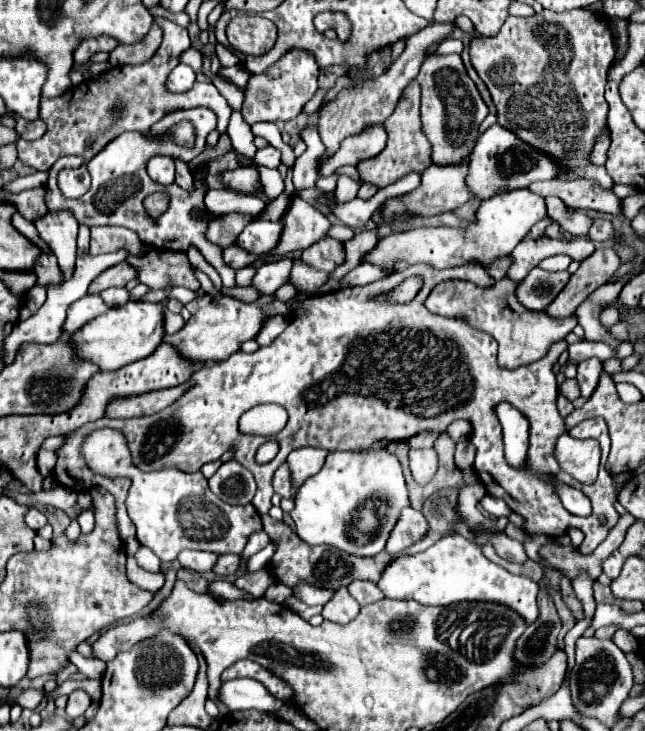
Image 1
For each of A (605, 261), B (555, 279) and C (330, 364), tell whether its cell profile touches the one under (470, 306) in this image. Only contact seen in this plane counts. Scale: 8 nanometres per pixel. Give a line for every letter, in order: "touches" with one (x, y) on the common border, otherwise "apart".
A: touches (556, 317)
B: touches (522, 304)
C: touches (491, 336)

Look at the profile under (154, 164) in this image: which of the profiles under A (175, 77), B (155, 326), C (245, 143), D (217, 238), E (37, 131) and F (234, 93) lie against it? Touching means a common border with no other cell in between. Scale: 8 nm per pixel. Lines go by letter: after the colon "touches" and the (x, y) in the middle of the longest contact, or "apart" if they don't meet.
A: apart
B: apart
C: apart
D: apart
E: apart
F: apart

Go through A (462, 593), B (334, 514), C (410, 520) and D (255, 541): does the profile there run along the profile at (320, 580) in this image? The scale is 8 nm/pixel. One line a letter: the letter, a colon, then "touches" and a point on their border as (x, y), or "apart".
A: touches (382, 570)
B: touches (322, 545)
C: touches (389, 553)
D: touches (267, 534)

